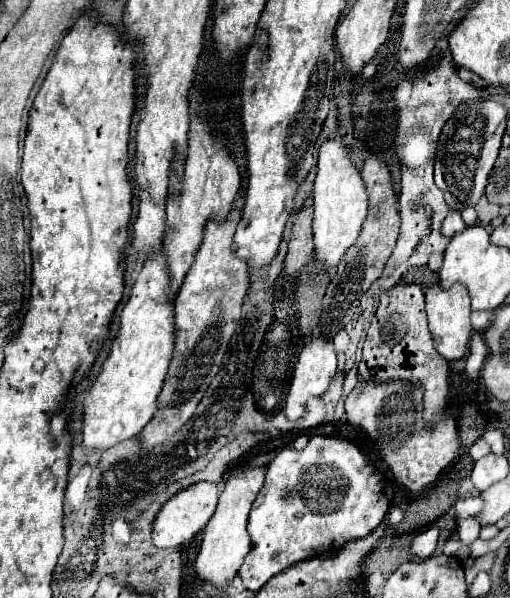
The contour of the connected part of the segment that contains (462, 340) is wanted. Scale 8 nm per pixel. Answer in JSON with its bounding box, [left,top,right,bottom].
[424,286,472,360]

